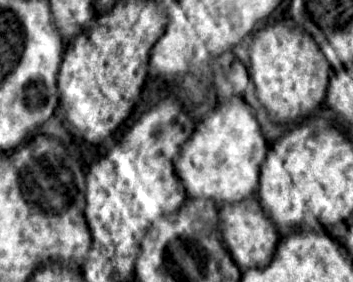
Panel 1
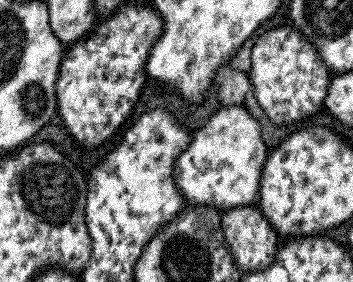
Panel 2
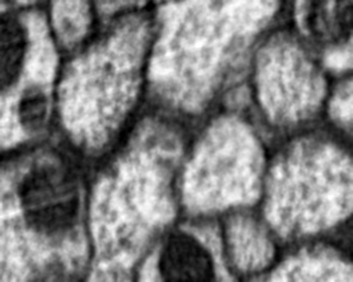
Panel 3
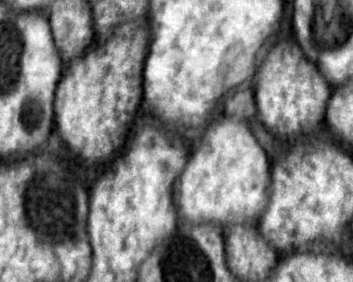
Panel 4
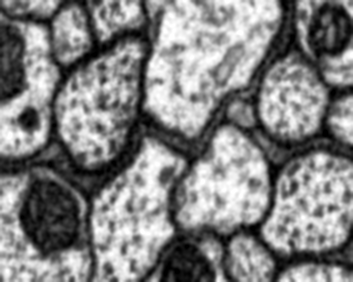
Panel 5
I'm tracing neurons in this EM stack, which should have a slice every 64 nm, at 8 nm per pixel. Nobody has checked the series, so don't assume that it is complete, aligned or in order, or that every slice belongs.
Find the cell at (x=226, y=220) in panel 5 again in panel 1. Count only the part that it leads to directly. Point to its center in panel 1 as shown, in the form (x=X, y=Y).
(x=221, y=161)

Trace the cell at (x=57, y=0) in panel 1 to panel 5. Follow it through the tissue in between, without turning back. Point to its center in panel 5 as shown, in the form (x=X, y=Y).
(x=73, y=40)

